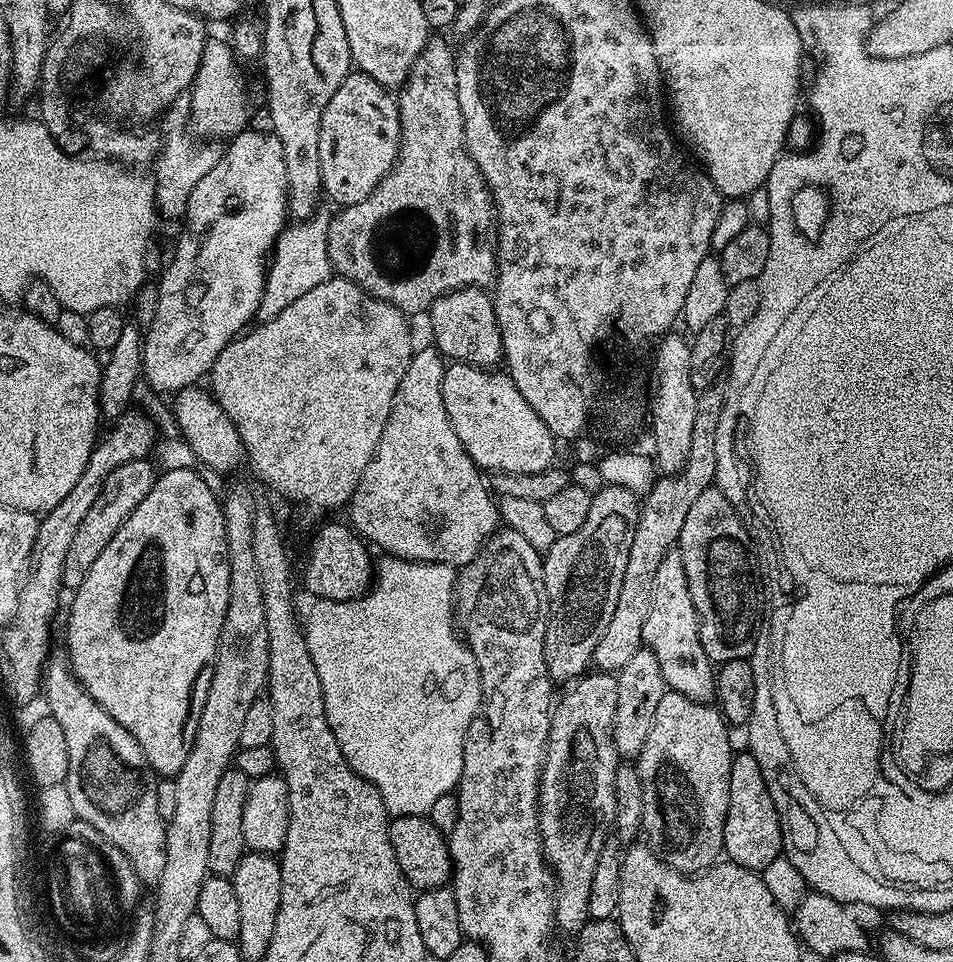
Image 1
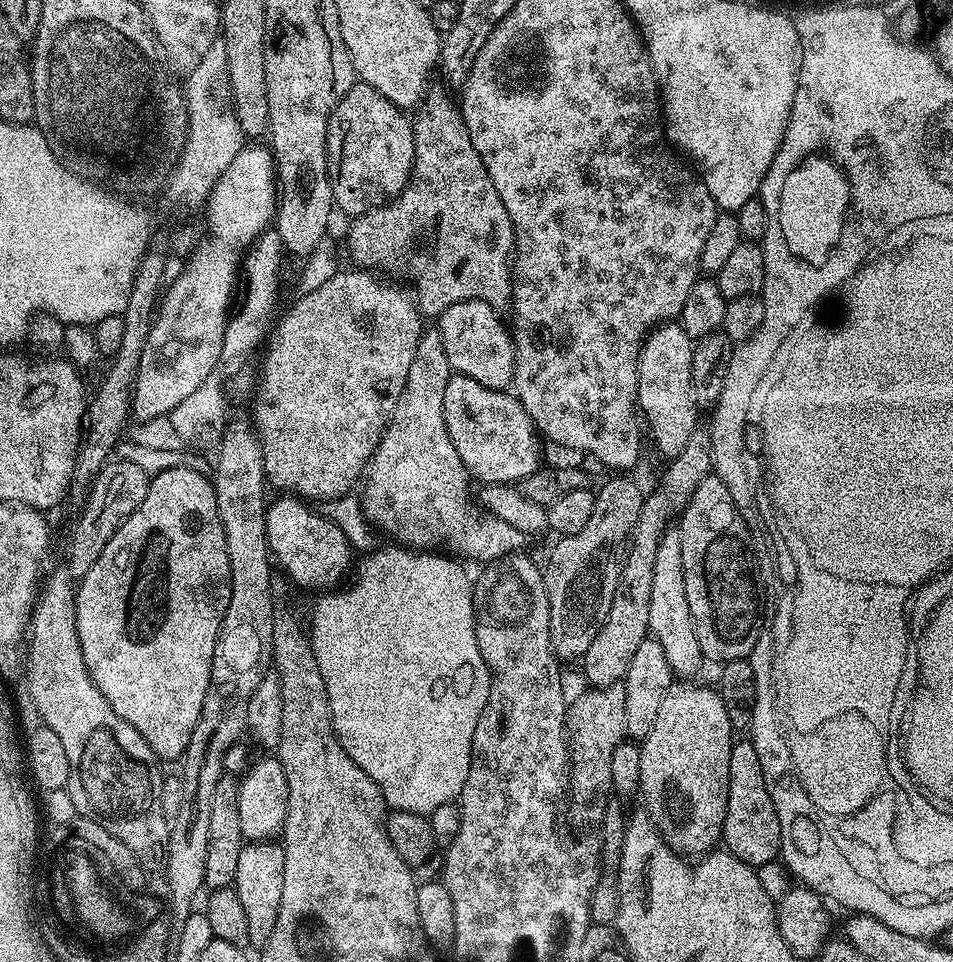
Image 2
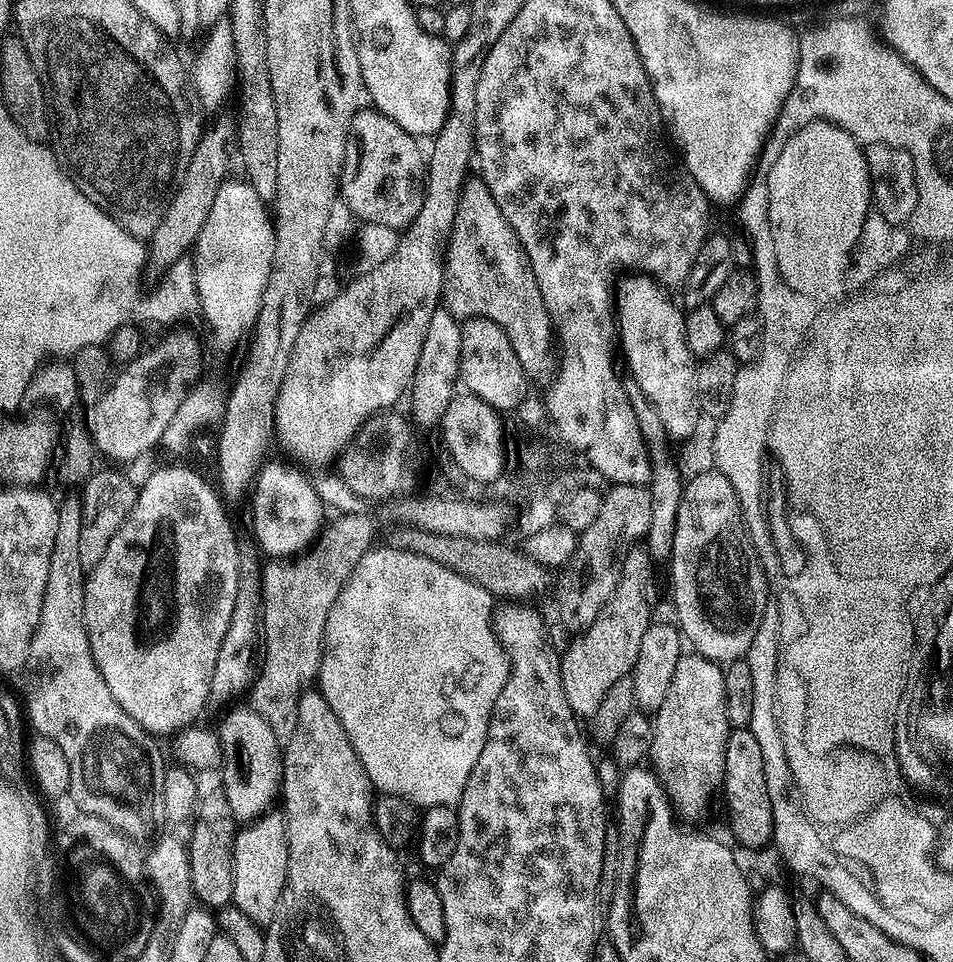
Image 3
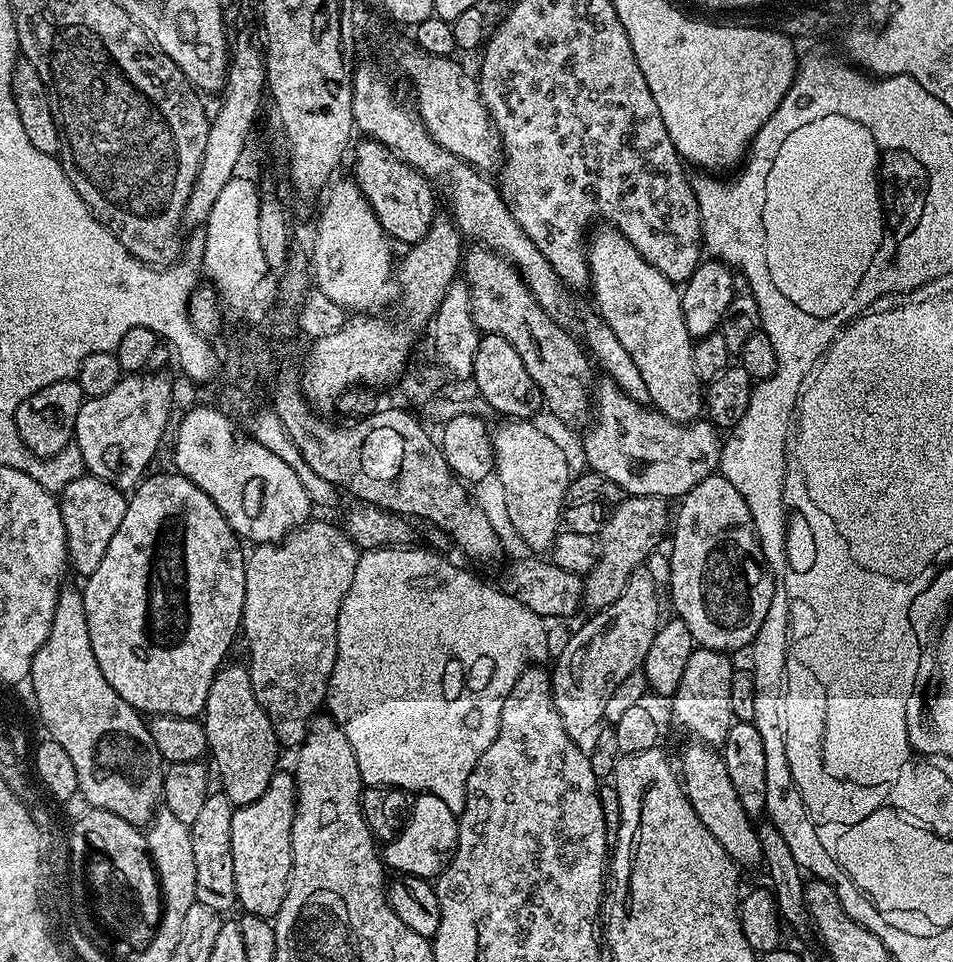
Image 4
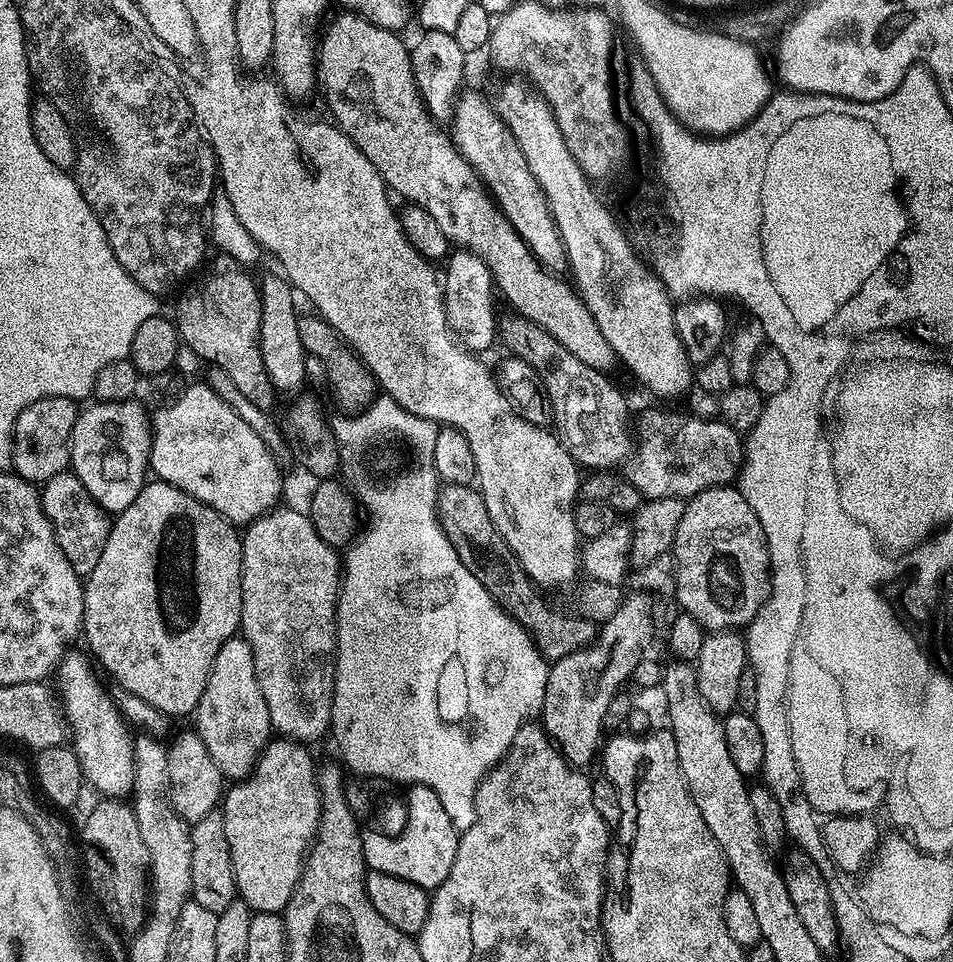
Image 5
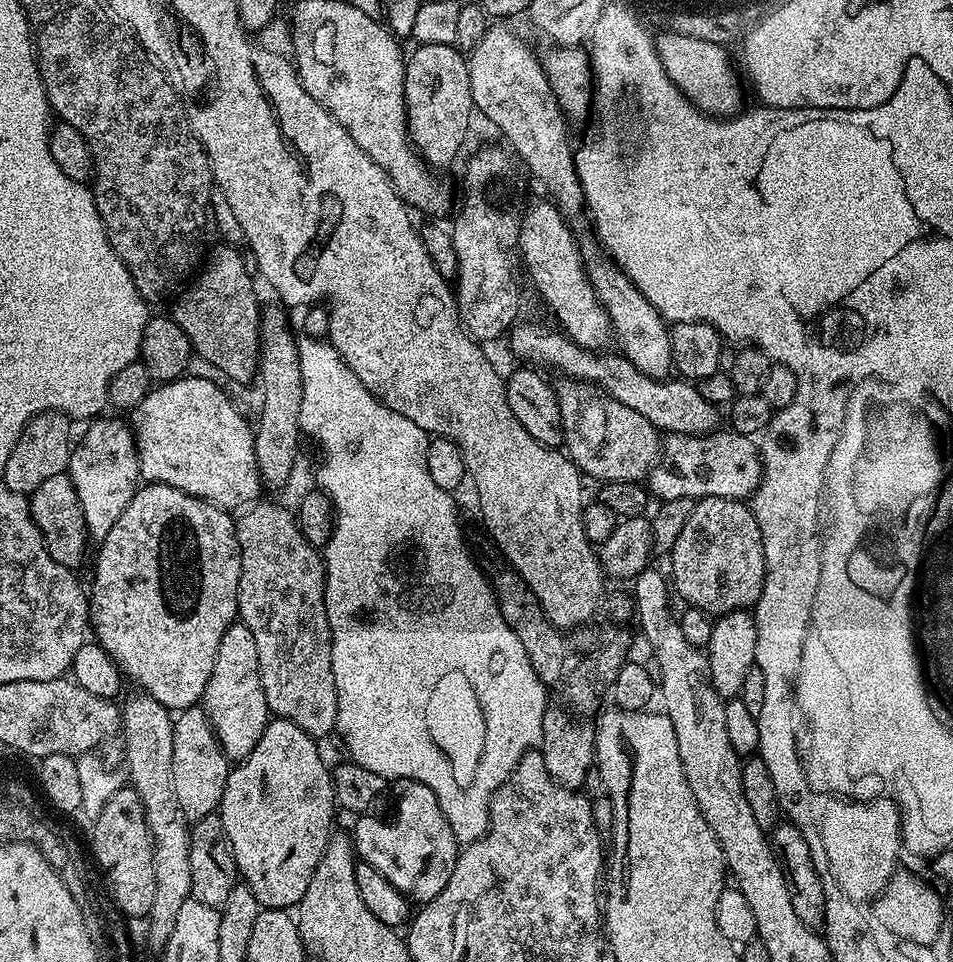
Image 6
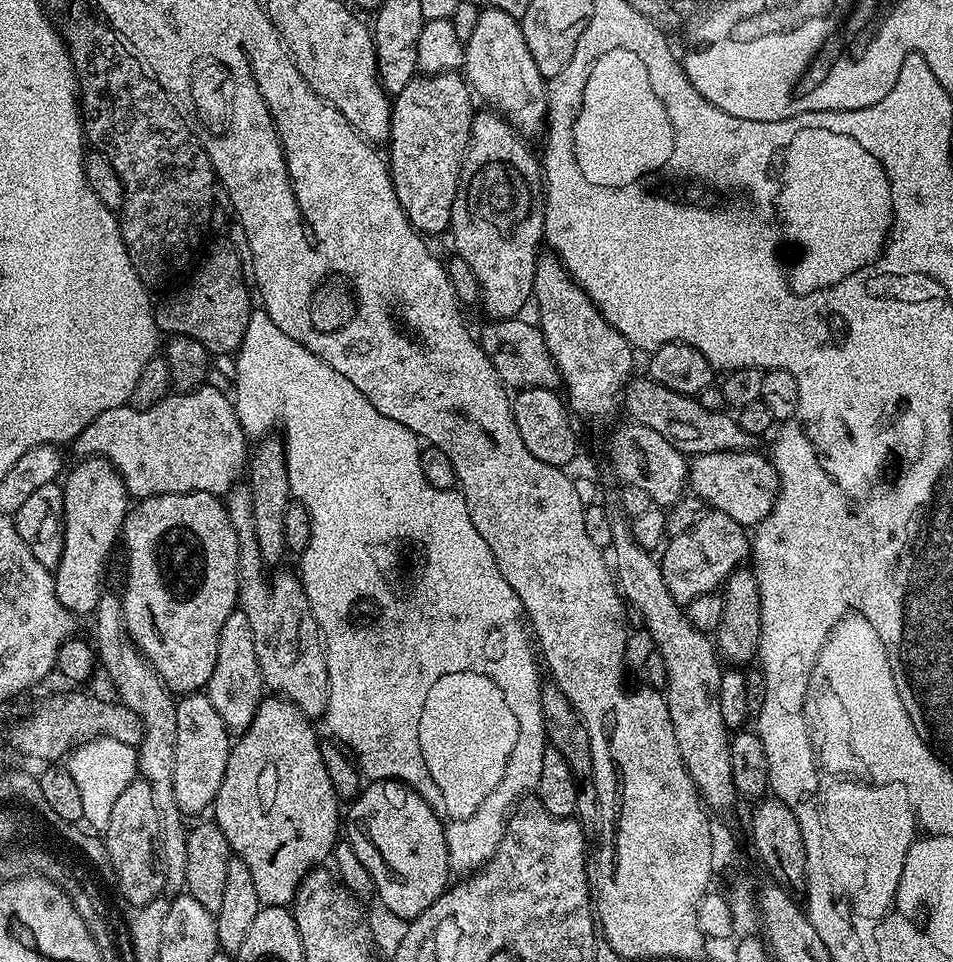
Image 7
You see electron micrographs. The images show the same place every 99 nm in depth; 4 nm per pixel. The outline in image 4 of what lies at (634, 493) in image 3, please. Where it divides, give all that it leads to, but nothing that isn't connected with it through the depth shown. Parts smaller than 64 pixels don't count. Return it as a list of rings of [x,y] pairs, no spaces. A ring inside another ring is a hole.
[[[625,495],[623,500],[615,505],[608,513],[608,521],[602,526],[602,530],[600,531],[600,535],[598,537],[598,551],[596,554],[596,561],[594,562],[594,566],[586,573],[583,577],[583,607],[588,610],[599,610],[605,608],[606,606],[610,606],[618,599],[618,597],[622,594],[622,590],[626,590],[626,582],[631,578],[635,572],[641,567],[640,564],[643,562],[644,559],[647,558],[648,555],[651,554],[652,551],[655,550],[656,547],[660,544],[660,539],[665,539],[666,533],[669,531],[670,528],[670,508],[668,512],[668,504],[669,501],[665,499],[663,496],[630,496]]]

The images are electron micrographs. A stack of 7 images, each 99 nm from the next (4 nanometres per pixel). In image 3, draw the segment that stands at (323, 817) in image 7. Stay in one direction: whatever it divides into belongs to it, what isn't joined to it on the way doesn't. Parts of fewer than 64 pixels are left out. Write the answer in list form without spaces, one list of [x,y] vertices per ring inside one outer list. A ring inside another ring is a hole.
[[[272,810],[258,817],[257,820],[245,823],[236,833],[234,842],[234,894],[232,903],[250,922],[267,926],[272,923],[280,905],[280,895],[284,892],[288,877],[288,827],[284,825],[284,817],[279,811]]]

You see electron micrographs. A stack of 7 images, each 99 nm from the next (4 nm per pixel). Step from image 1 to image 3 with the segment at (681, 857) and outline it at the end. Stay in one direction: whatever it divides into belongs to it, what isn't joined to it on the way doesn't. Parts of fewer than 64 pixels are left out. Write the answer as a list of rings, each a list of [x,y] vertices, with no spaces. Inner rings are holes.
[[[695,654],[681,655],[678,666],[674,666],[674,678],[670,678],[670,690],[662,706],[654,713],[652,720],[652,751],[650,768],[664,788],[672,811],[681,821],[700,820],[712,804],[712,795],[721,791],[724,783],[726,762],[726,738],[730,725],[726,718],[726,694],[724,693],[724,668],[715,660]]]

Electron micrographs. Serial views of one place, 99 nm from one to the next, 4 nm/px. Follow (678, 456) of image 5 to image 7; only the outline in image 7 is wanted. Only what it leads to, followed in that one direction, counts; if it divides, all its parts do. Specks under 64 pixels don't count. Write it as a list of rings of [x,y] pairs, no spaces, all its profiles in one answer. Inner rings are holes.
[[[745,450],[742,452],[715,452],[714,454],[702,454],[691,457],[688,465],[688,488],[704,501],[705,505],[711,506],[717,512],[724,512],[734,522],[745,526],[761,524],[770,514],[774,502],[780,493],[780,475],[772,465],[767,455],[759,456],[756,450]]]

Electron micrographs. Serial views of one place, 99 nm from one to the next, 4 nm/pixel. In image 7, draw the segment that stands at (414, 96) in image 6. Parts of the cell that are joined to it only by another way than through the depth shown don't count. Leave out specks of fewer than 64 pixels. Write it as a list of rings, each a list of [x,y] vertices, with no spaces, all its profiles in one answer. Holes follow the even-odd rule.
[[[459,71],[417,74],[408,83],[406,90],[395,93],[392,100],[392,125],[386,141],[386,163],[392,174],[394,194],[398,194],[398,202],[412,227],[421,234],[449,231],[454,198],[472,137],[472,100],[474,93]]]

